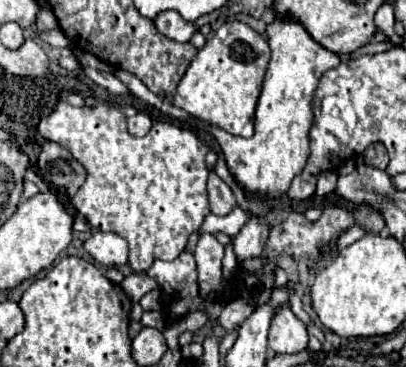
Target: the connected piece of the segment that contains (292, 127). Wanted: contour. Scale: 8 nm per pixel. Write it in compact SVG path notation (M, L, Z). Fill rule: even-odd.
M274 20L272 24L268 24L266 36L268 36L272 56L270 56L262 92L260 92L260 98L256 104L256 128L254 128L252 138L232 136L218 126L204 124L202 120L188 116L184 110L180 110L168 102L162 102L162 98L152 94L134 74L124 72L124 70L114 70L114 76L118 80L122 80L130 88L130 92L136 94L138 98L142 98L144 102L156 106L158 110L162 110L164 114L168 114L176 120L184 120L190 124L194 122L200 128L208 128L210 134L218 140L220 148L222 148L230 176L236 180L236 184L242 190L246 190L248 194L252 194L254 198L260 198L260 200L272 200L272 198L286 194L294 176L298 176L302 172L302 168L310 156L308 132L314 122L312 94L318 86L320 76L326 70L336 68L340 64L338 54L334 54L334 52L322 48L318 42L314 42L310 38L310 34L304 30L304 26L294 20Z

